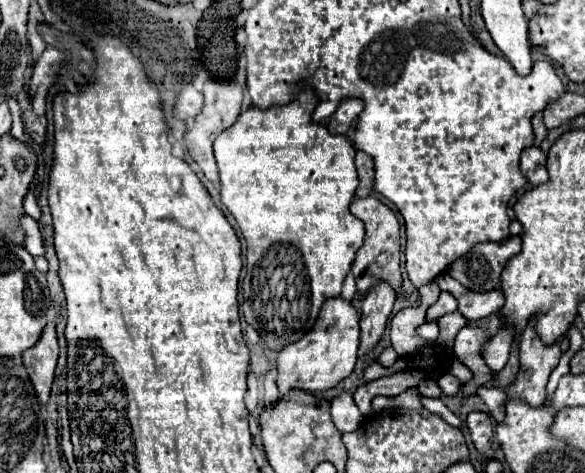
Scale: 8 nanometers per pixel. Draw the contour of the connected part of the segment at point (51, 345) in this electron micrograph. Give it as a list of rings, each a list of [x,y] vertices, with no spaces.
[[[48,322],[40,340],[36,342],[36,346],[28,348],[22,354],[22,364],[26,364],[26,368],[28,368],[26,372],[30,376],[30,382],[34,384],[40,404],[46,404],[50,398],[56,362],[58,362],[56,328],[54,328],[54,322]]]

